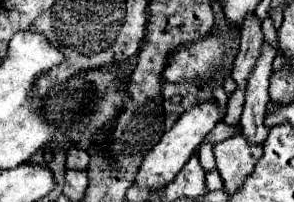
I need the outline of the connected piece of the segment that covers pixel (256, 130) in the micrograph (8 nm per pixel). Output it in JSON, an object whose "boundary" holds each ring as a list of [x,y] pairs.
{"boundary":[[[264,41],[260,47],[260,61],[256,61],[256,69],[252,69],[252,77],[248,77],[244,113],[240,119],[242,133],[252,143],[264,143],[268,129],[264,125],[264,115],[268,111],[268,83],[272,75],[272,61],[278,55],[278,49]]]}

